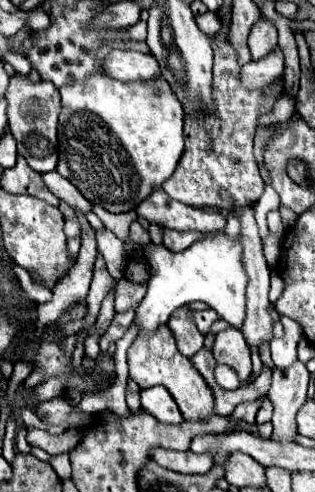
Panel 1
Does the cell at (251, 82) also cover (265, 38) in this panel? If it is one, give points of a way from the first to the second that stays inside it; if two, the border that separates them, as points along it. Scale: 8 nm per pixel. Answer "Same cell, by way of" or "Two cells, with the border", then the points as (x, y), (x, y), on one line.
Two cells, with the border (252, 61), (257, 61), (261, 58), (264, 58), (267, 54), (270, 54), (278, 45)

